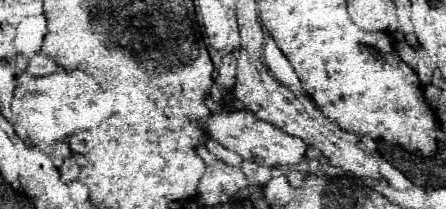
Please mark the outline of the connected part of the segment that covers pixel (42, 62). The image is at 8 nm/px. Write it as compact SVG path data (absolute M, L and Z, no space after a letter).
M36 52L32 58L30 58L30 66L28 66L28 72L30 74L50 74L50 72L56 72L60 66L58 62L52 58L52 56L46 56L42 52Z

